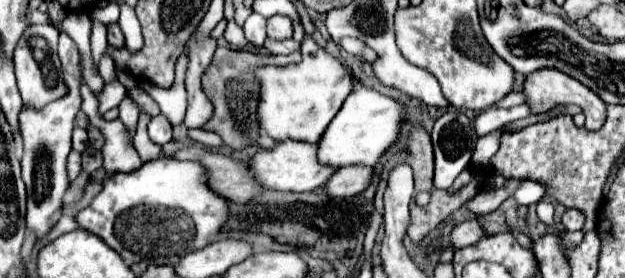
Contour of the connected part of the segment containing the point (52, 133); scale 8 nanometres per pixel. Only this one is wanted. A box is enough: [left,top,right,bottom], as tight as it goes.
[20,34,80,238]

